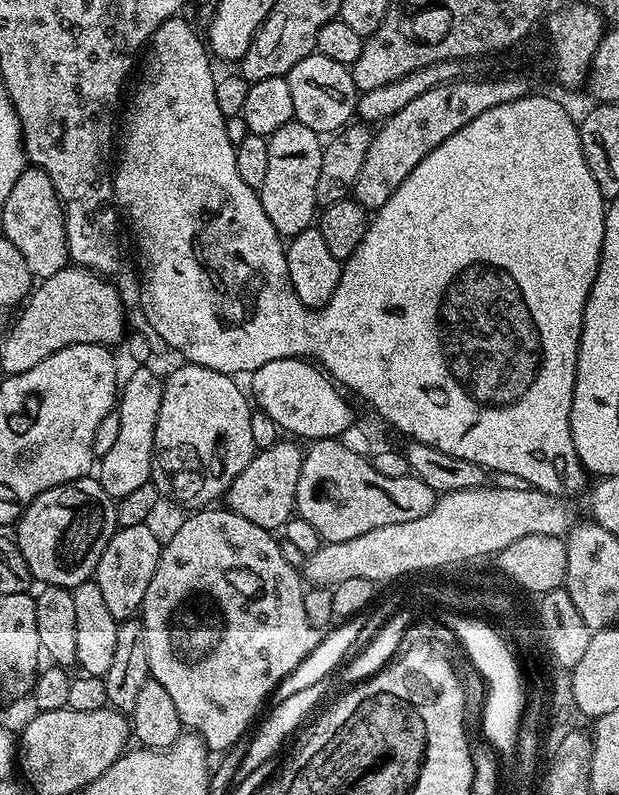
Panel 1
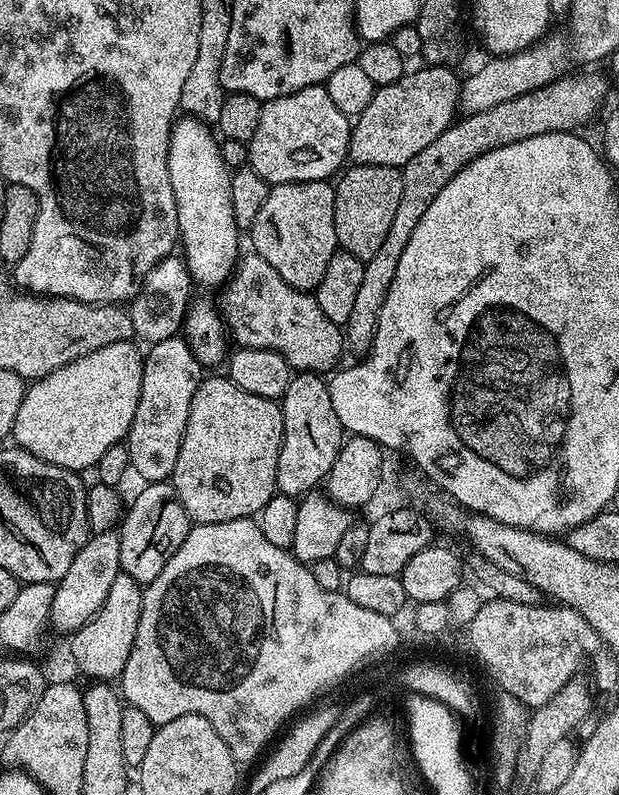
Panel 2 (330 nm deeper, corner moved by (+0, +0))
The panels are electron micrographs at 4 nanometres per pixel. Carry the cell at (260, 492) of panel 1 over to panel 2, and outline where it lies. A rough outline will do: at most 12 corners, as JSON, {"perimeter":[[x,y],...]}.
{"perimeter":[[293,375],[280,404],[276,491],[323,485],[346,439],[333,393]]}

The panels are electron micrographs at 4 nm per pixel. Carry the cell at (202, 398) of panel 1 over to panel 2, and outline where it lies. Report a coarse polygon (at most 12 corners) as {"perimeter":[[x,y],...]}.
{"perimeter":[[201,379],[170,483],[189,521],[277,495],[280,404]]}

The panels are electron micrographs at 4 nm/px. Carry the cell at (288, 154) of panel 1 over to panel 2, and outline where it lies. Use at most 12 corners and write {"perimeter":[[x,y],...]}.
{"perimeter":[[274,184],[255,255],[303,292],[338,251],[335,187]]}

